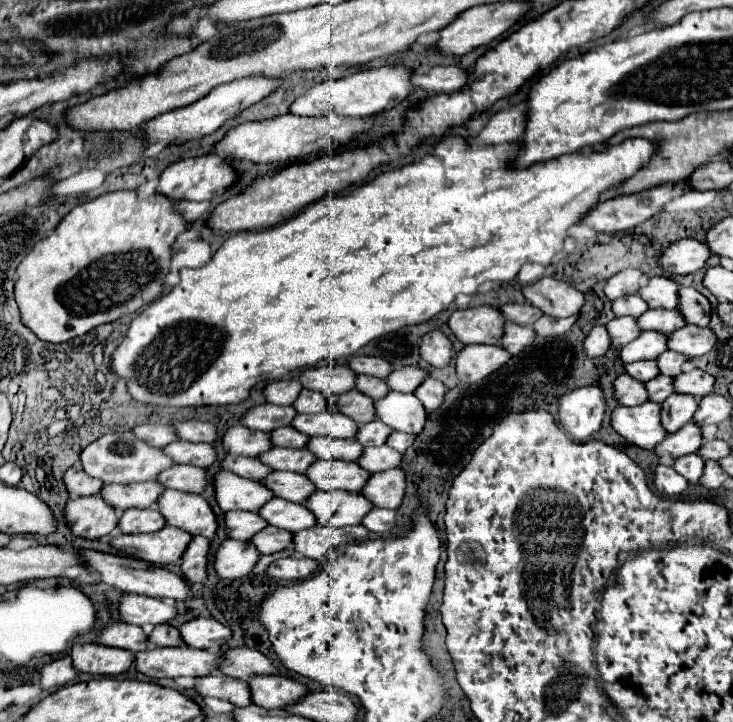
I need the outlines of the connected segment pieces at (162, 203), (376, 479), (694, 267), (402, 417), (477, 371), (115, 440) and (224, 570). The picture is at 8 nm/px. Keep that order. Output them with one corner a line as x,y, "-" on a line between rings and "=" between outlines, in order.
117,190
73,208
53,234
39,240
17,266
15,300
23,322
41,340
67,342
153,302
163,292
163,280
169,274
171,246
175,238
189,228
183,214
175,210
177,204
179,200
161,194
151,194
141,200
135,190
=
401,468
371,474
365,486
359,490
359,494
363,494
375,508
391,508
391,510
395,510
401,504
403,492
405,492
405,474
=
685,238
685,240
677,240
669,248
665,248
663,254
659,256
657,264
671,274
693,274
705,266
709,256
711,254
703,242
=
389,392
385,398
375,400
377,420
387,424
391,430
419,434
425,426
427,412
421,408
417,396
403,392
=
465,346
455,358
457,380
461,384
475,384
499,370
511,360
501,346
=
133,432
123,434
105,434
79,454
79,464
85,470
87,476
99,478
103,484
131,484
131,482
145,482
155,480
157,472
163,472
165,468
173,466
173,460
165,456
159,448
153,448
149,444
143,444
143,440
137,440
=
223,540
215,552
213,568
219,574
219,578
243,578
247,576
253,566
259,560
257,548
249,542
237,542
237,540

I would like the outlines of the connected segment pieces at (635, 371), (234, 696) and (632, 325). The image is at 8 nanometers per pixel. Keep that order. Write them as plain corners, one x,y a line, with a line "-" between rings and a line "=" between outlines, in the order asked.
645,360
645,362
631,362
631,364
625,364
625,372
629,376
633,376
635,380
651,380
653,376
657,376
657,364
655,360
=
203,676
197,678
193,690
199,696
213,696
213,698
221,698
227,700
235,706
247,706
251,702
251,692
249,692
249,684
229,678
229,676
=
623,316
623,318
613,318
607,324
607,332
611,336
611,346
613,348
621,348
625,344
629,344
631,340
635,340
641,330
637,328
637,320
631,316

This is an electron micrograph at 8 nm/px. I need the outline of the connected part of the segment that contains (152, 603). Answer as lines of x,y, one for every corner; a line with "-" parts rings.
123,594
117,604
117,612
123,622
135,626
143,626
143,624
157,626
175,618
175,606
171,602
163,602
139,594

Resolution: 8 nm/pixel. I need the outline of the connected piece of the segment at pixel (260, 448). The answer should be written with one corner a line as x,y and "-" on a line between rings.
231,426
223,434
223,448
237,456
259,456
273,446
269,444
267,432
249,430
245,426

